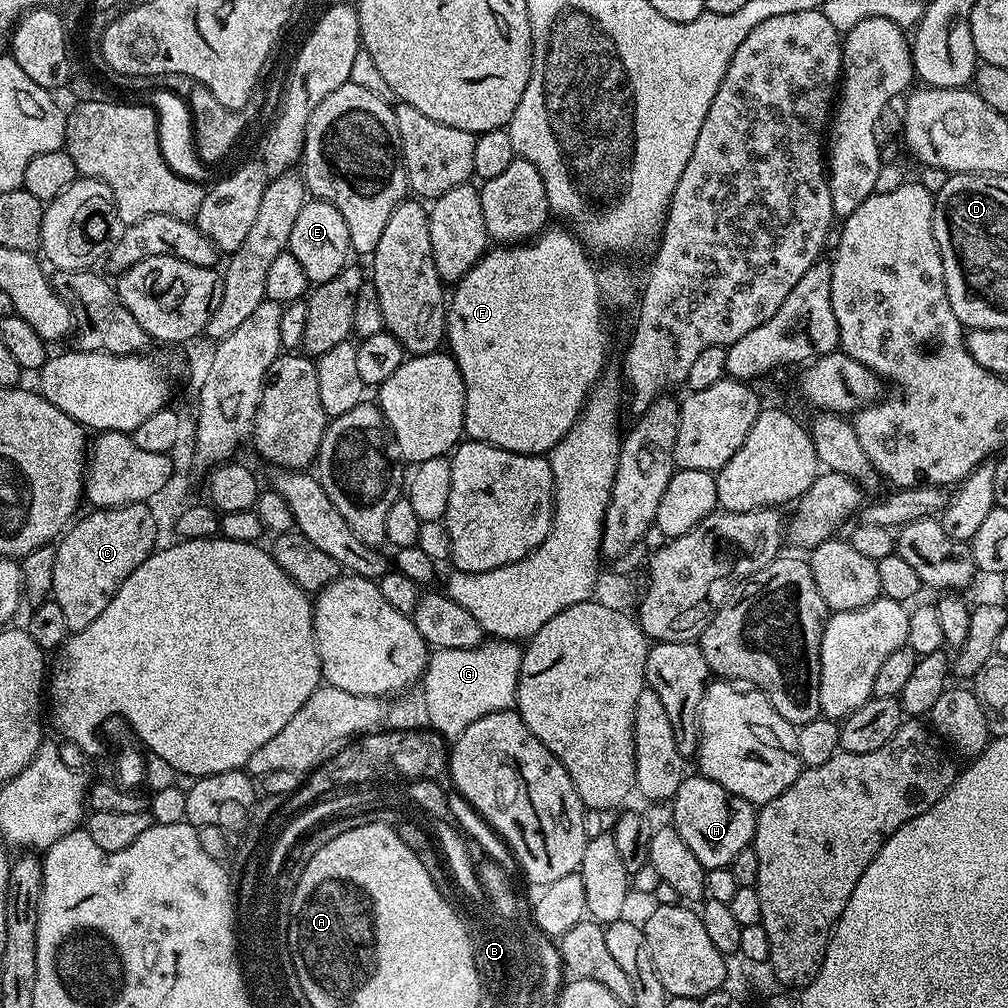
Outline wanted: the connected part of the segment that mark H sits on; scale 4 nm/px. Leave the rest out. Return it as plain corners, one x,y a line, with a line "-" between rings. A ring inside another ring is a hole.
699,774
685,775
682,786
672,795
670,801
672,807
671,827
678,830
682,842
690,846
690,851
694,853
694,858
702,862
705,870
709,868
727,868
738,854
738,850
749,847
753,843
756,834
756,814
757,805
751,804
746,798
738,798
738,794
730,794
718,782

